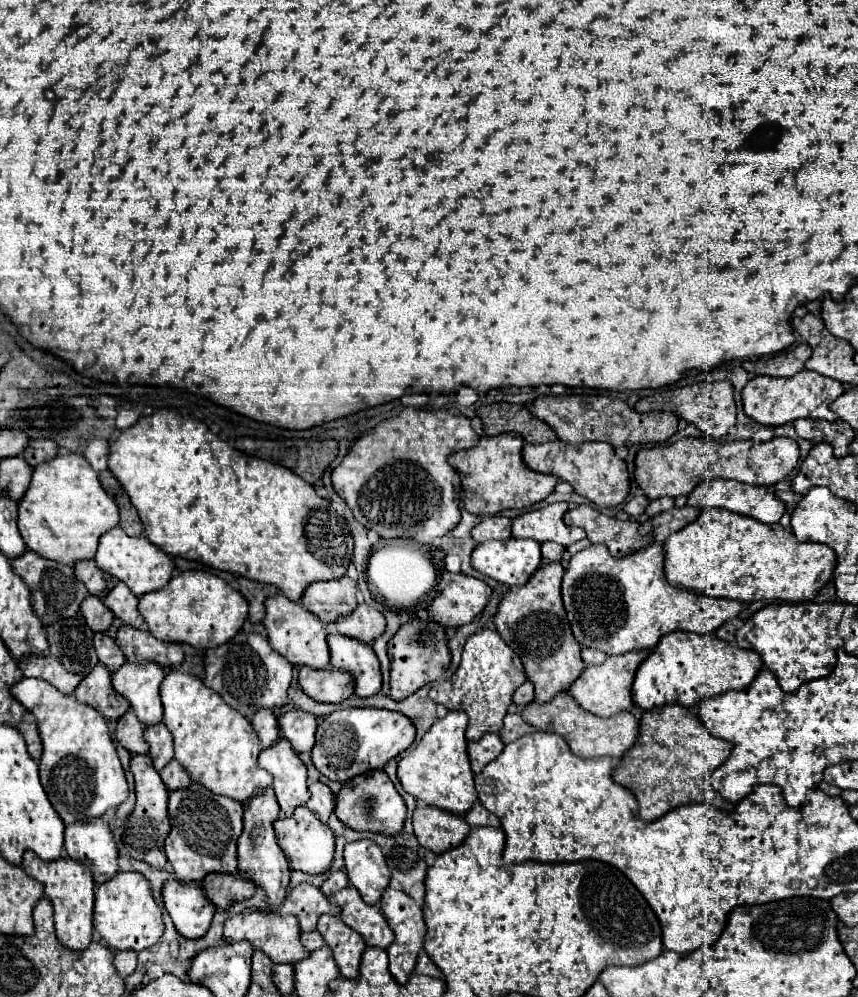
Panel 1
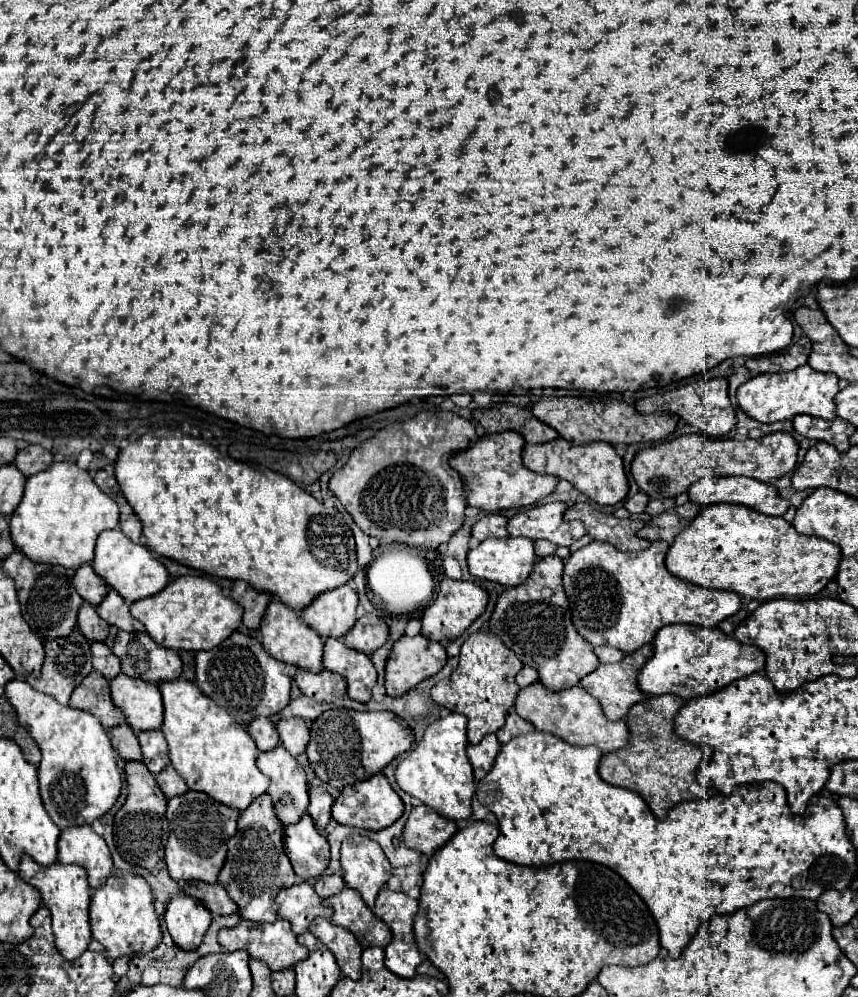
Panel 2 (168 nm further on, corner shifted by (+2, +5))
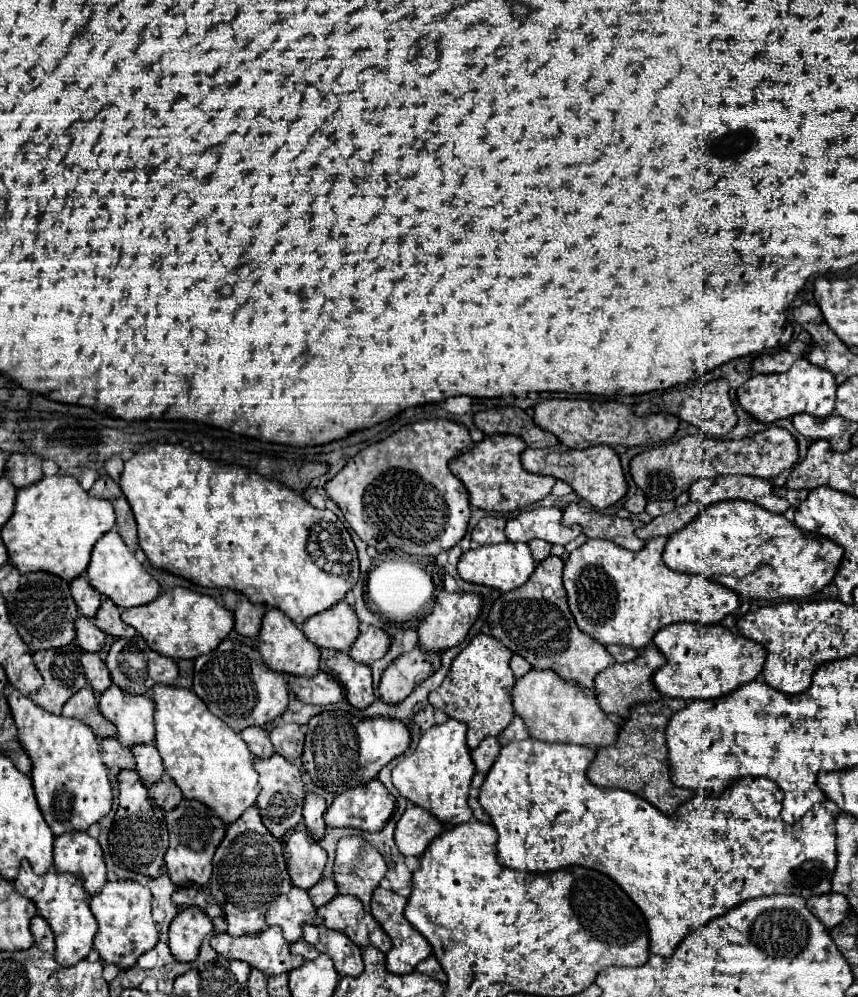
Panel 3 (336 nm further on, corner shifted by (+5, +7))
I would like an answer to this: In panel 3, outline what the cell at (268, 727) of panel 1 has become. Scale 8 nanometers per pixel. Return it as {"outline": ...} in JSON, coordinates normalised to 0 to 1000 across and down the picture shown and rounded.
{"outline":[[[288,729],[281,733],[281,739],[286,741],[286,745],[290,747],[290,753],[297,757],[297,759],[316,759],[321,753],[318,753],[318,747],[314,743],[314,735],[307,731],[307,729]]]}

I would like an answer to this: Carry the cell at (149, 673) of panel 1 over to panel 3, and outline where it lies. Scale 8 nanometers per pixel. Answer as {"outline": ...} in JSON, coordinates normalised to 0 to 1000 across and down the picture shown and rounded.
{"outline":[[[129,687],[115,699],[118,715],[136,727],[136,739],[143,747],[176,745],[181,739],[181,705],[171,697],[150,697]]]}

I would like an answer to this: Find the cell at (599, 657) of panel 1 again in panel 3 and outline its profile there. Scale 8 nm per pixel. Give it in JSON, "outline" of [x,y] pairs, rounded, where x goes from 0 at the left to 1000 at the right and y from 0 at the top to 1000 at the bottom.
{"outline":[[[707,649],[707,653],[717,663],[735,663],[742,659],[742,653],[733,649]]]}

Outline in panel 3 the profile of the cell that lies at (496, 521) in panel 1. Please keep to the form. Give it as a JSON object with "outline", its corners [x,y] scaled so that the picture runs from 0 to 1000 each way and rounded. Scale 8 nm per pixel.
{"outline":[[[563,519],[551,535],[551,543],[558,547],[570,547],[570,545],[586,545],[591,543],[589,539],[589,521],[586,519]]]}

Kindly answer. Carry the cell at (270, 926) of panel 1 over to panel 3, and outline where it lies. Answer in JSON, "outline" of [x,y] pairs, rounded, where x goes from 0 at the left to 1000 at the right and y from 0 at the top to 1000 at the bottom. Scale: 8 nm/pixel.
{"outline":[[[314,930],[311,934],[307,936],[297,936],[297,938],[281,938],[281,940],[269,940],[265,936],[253,936],[248,942],[246,942],[246,950],[265,960],[265,962],[279,962],[279,964],[286,964],[290,966],[290,970],[297,970],[302,974],[307,974],[311,980],[314,978],[325,978],[325,976],[337,976],[346,970],[353,968],[353,960],[348,958],[341,958],[337,954],[337,946],[332,944],[330,936],[325,930]]]}

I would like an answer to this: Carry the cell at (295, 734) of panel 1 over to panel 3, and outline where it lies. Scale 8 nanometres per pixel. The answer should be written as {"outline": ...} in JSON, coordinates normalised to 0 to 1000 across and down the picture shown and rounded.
{"outline":[[[328,725],[316,733],[316,745],[321,749],[321,755],[330,757],[334,763],[351,759],[353,741],[353,731],[346,725]]]}

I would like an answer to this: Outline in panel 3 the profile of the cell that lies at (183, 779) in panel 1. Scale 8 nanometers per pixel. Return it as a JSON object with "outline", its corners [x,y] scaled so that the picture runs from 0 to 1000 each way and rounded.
{"outline":[[[190,775],[190,779],[174,789],[174,797],[192,813],[204,811],[209,807],[209,803],[213,801],[211,791],[206,789],[206,785],[202,785],[202,781],[195,775]]]}

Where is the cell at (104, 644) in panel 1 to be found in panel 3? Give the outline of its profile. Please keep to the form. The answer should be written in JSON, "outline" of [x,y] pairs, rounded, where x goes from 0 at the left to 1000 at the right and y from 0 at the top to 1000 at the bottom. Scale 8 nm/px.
{"outline":[[[97,655],[94,665],[99,671],[99,679],[104,681],[104,687],[111,695],[120,695],[132,685],[122,663],[113,655]]]}

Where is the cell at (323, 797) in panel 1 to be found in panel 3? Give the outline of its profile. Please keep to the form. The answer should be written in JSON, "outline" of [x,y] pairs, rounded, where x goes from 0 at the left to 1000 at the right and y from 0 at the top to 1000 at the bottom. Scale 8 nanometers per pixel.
{"outline":[[[358,795],[355,805],[353,805],[353,823],[367,844],[372,844],[379,838],[379,823],[376,823],[379,811],[381,811],[381,805],[374,797]]]}

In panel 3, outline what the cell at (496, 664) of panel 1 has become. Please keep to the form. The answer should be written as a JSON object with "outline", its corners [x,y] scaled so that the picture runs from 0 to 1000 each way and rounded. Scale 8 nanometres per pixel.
{"outline":[[[554,637],[549,645],[530,659],[521,681],[500,695],[500,705],[507,711],[516,711],[523,719],[544,727],[544,747],[554,751],[565,739],[582,737],[598,721],[596,693],[600,679],[593,671],[598,655],[572,637]]]}

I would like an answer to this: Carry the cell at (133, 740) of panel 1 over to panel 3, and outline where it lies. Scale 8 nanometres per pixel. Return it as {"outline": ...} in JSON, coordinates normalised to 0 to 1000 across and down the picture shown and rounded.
{"outline":[[[136,739],[118,741],[118,759],[132,775],[136,775],[141,771],[157,771],[157,761],[153,759],[153,751],[141,747],[136,743]]]}

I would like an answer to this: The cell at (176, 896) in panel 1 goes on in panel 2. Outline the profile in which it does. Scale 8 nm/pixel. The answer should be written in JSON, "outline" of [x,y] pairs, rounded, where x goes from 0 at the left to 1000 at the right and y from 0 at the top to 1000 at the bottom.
{"outline":[[[205,898],[193,912],[193,928],[203,946],[214,954],[226,954],[247,926],[245,914],[219,898]]]}

